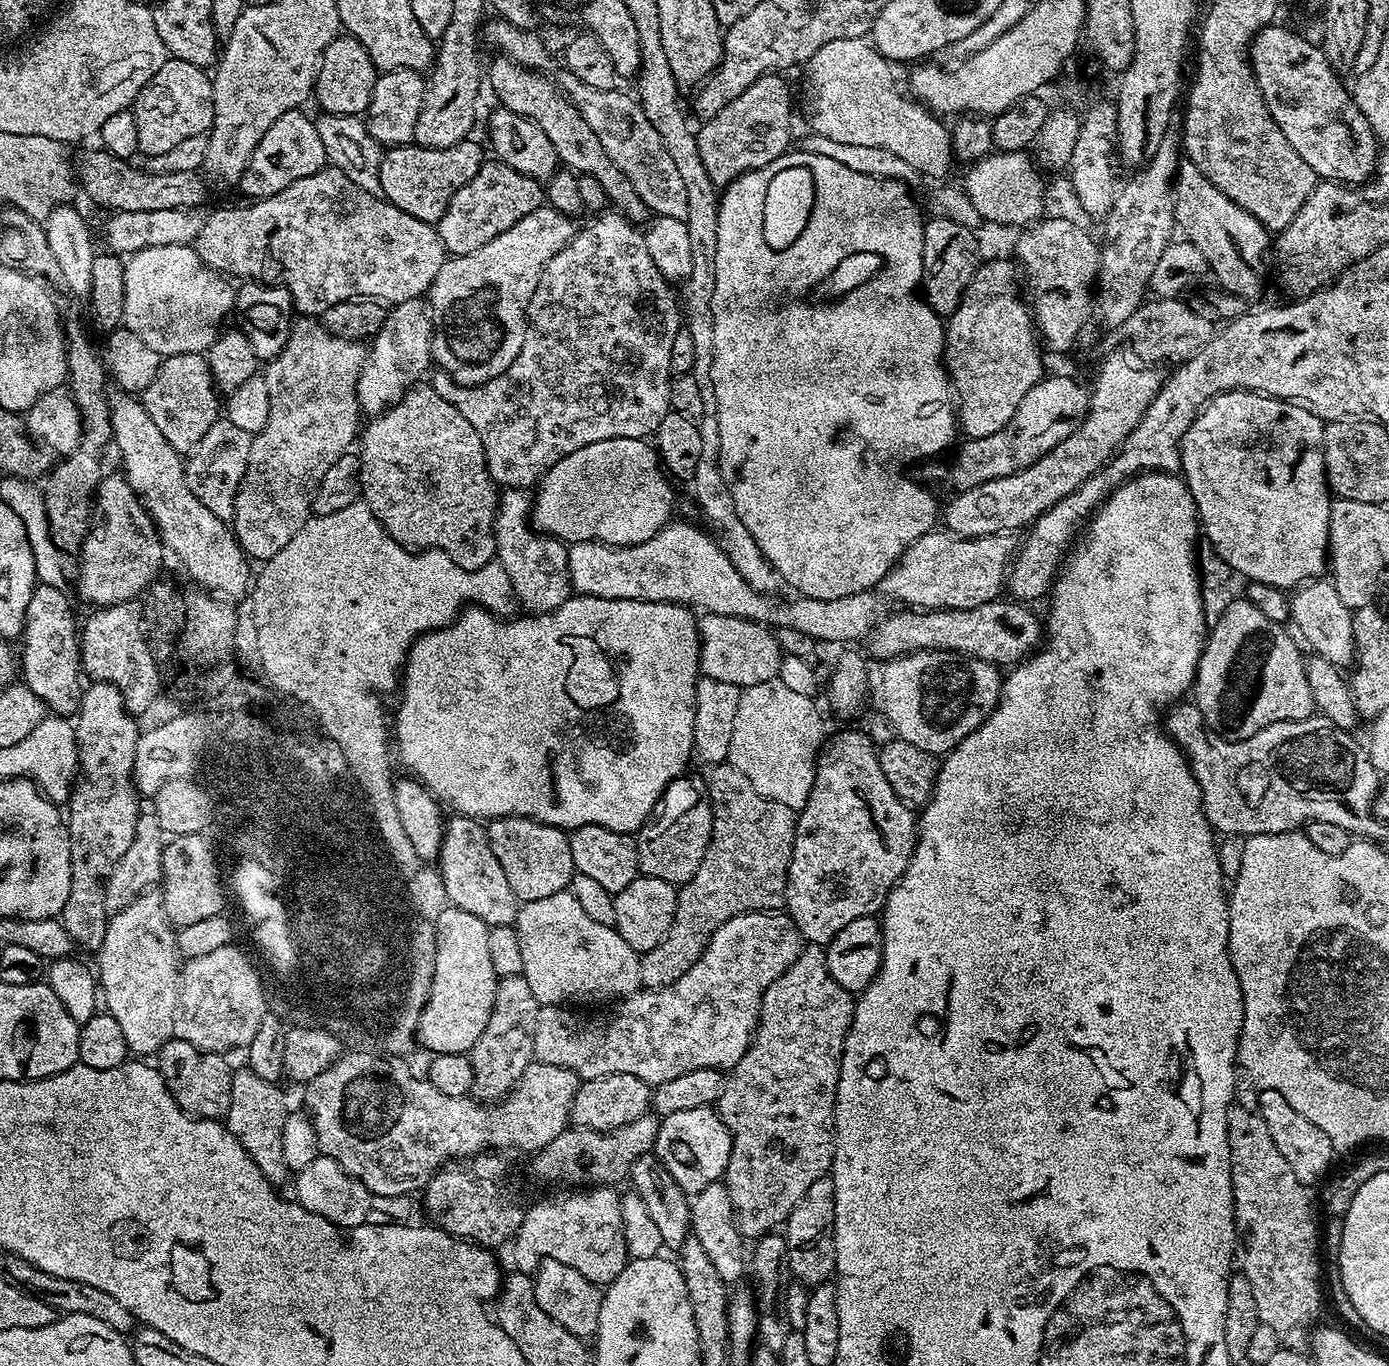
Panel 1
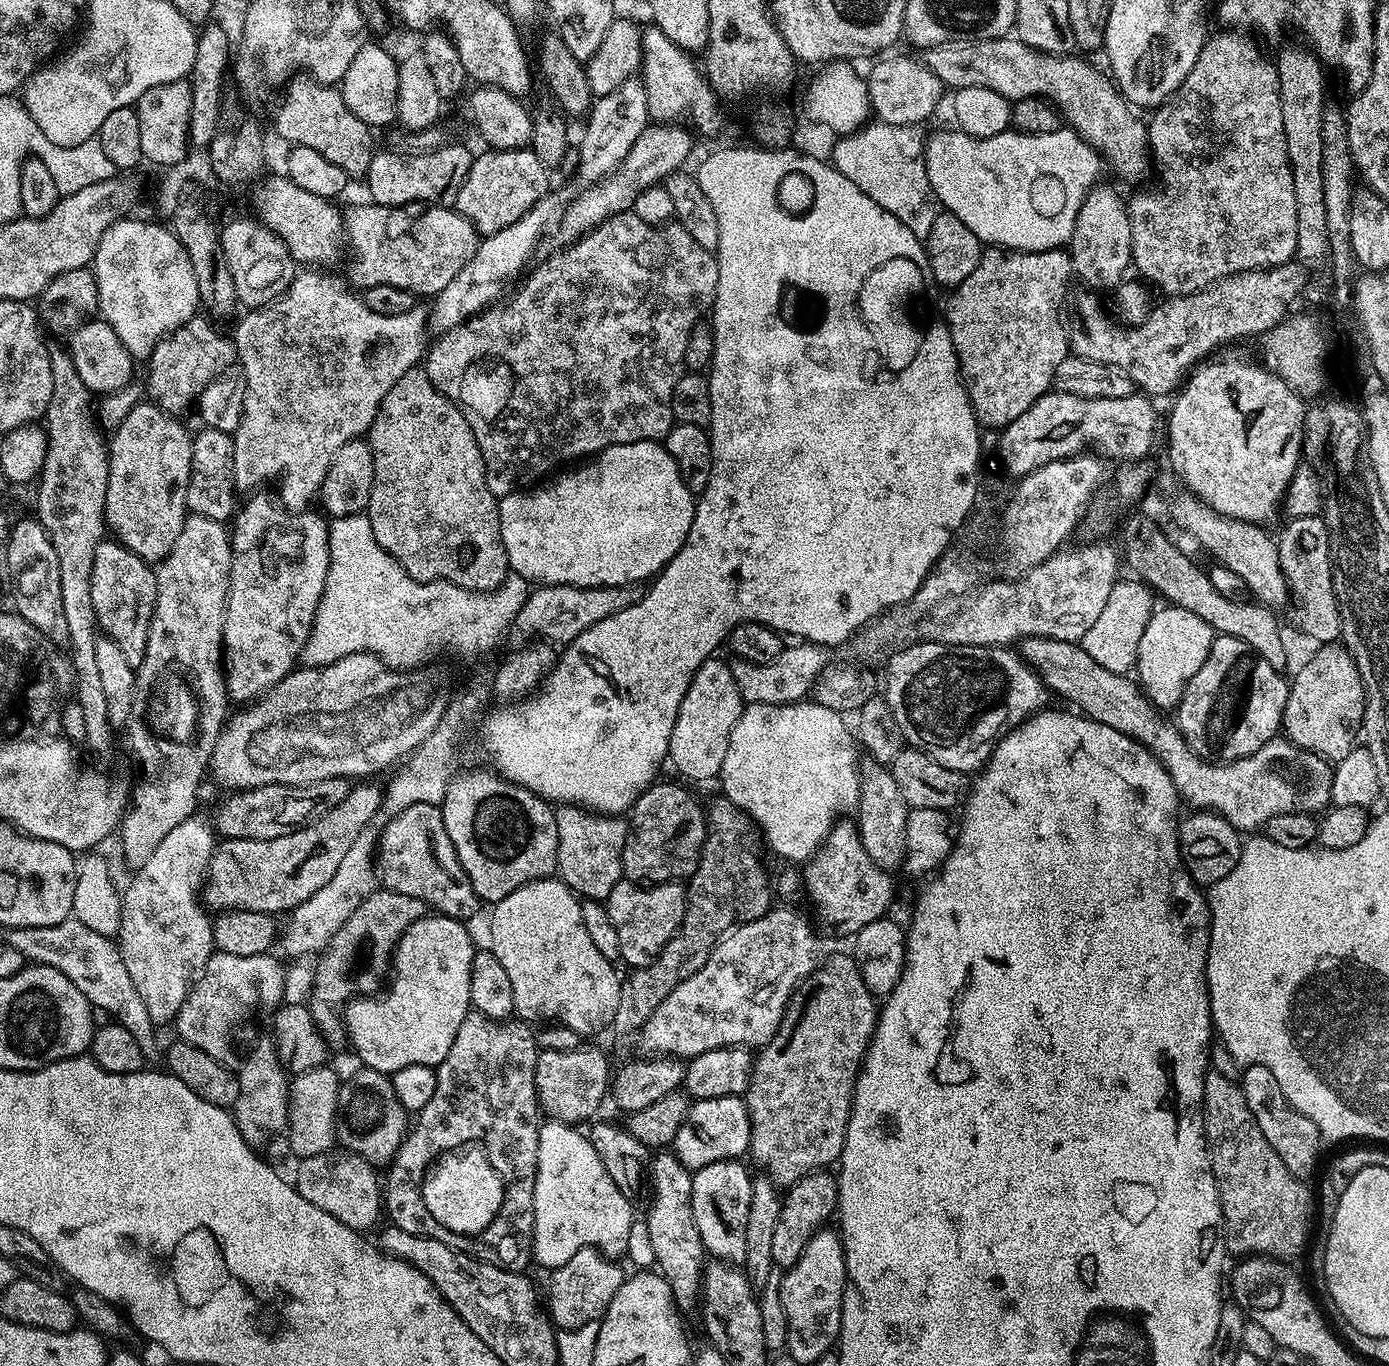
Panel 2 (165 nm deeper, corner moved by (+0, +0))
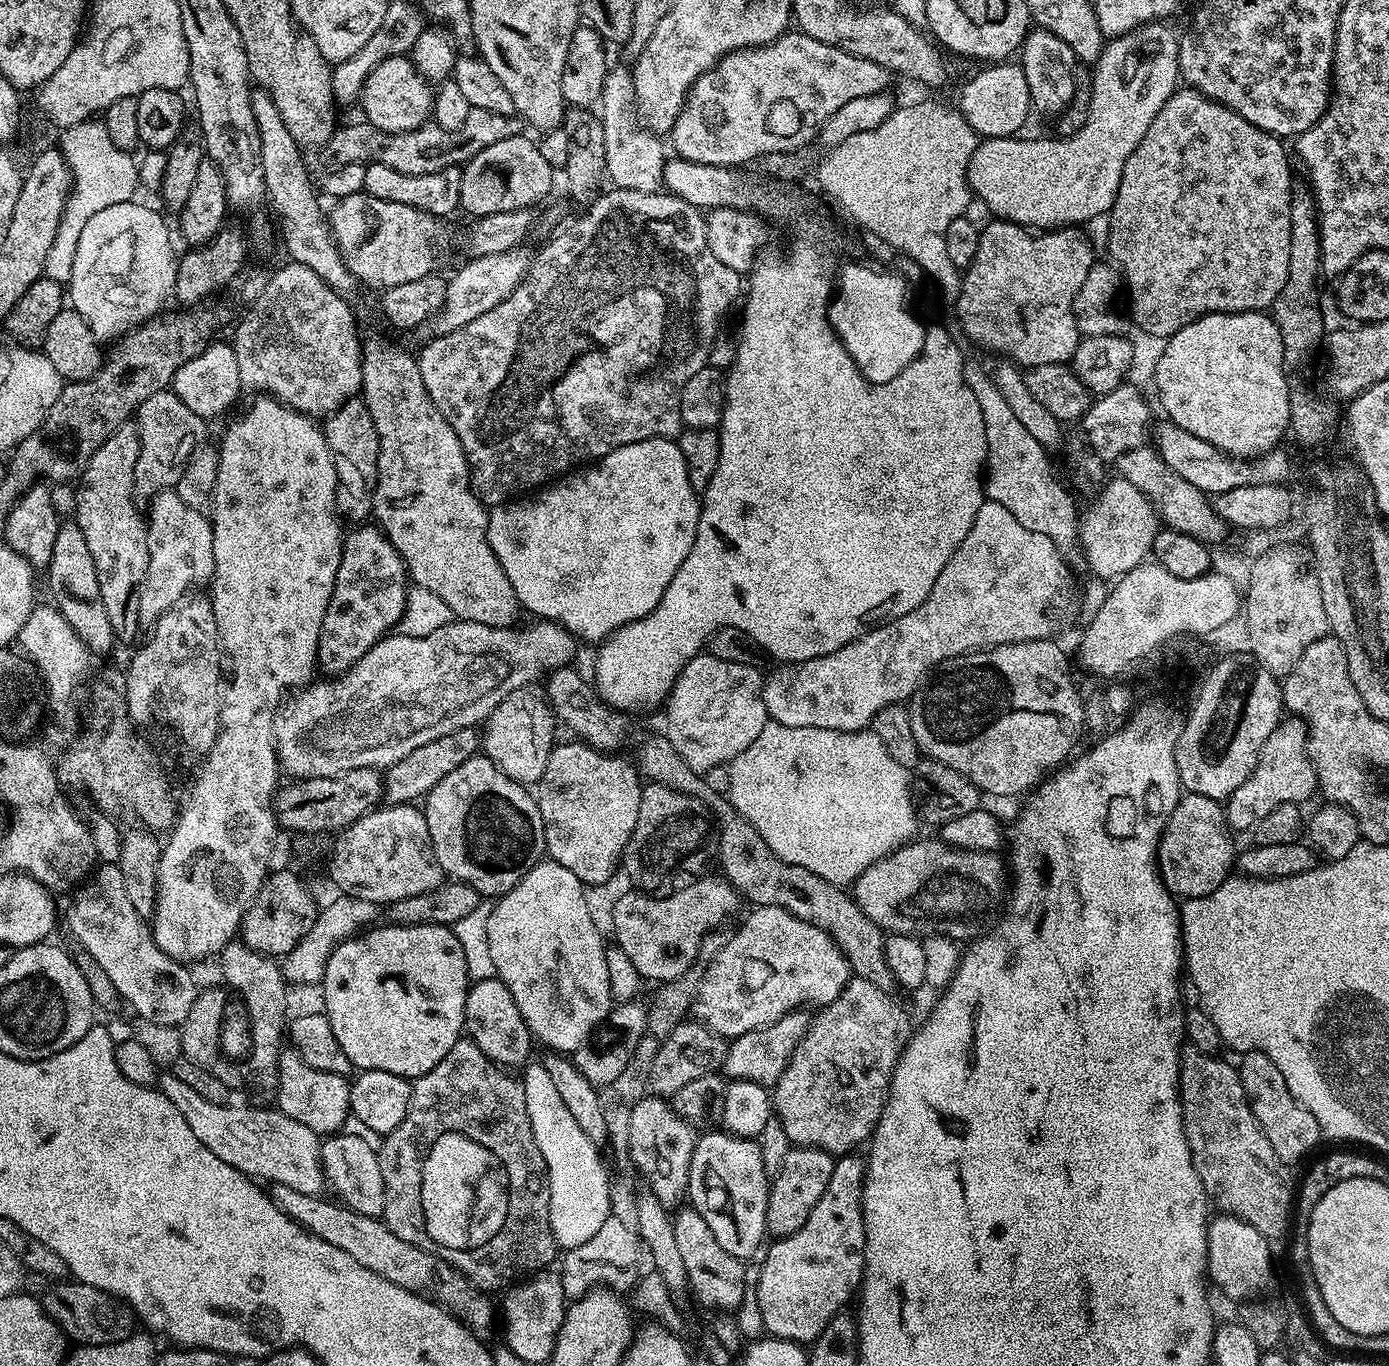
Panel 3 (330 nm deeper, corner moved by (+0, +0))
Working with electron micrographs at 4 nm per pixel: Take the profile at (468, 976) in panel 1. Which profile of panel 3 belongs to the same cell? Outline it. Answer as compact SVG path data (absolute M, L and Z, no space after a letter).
M389 923L388 928L380 927L336 945L324 963L322 1011L353 1069L386 1070L390 1074L415 1078L434 1070L462 1039L464 1007L470 987L466 954L455 931L447 924Z

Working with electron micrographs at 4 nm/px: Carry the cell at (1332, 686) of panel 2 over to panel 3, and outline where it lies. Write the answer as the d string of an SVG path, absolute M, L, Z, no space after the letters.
M1299 718L1281 719L1274 734L1262 742L1262 750L1250 778L1246 778L1246 782L1242 782L1242 786L1238 786L1238 790L1234 790L1234 794L1226 801L1228 827L1236 834L1247 828L1248 831L1255 829L1256 824L1262 822L1270 810L1274 810L1274 806L1303 805L1304 800L1310 799L1312 795L1315 797L1317 792L1316 771L1308 758L1308 729Z

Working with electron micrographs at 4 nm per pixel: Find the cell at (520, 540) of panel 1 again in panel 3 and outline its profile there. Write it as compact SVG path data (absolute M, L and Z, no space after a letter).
M529 686L514 690L514 694L506 694L506 698L498 702L496 709L488 715L488 719L482 725L483 755L488 756L490 762L494 762L494 766L498 766L502 774L506 774L506 778L525 786L539 785L542 778L540 772L540 691L539 687Z

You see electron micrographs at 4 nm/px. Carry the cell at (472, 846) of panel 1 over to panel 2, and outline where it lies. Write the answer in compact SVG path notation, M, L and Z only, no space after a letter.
M414 805L402 810L387 821L384 832L378 836L378 875L383 887L398 894L410 894L422 903L431 906L439 915L450 916L461 922L471 921L472 915L481 907L482 901L476 895L474 886L464 867L458 862L458 854L446 834L444 819L440 809L434 805Z

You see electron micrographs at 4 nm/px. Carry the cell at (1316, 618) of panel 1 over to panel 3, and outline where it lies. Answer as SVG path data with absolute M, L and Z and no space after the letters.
M1145 446L1126 450L1126 454L1116 459L1114 468L1119 475L1126 478L1126 482L1134 482L1134 486L1138 486L1142 494L1146 494L1146 498L1156 508L1161 521L1169 529L1180 531L1203 542L1220 540L1227 532L1230 532L1229 525L1224 523L1213 501L1202 490L1198 490L1198 486L1190 486L1186 478L1174 474L1174 470L1170 470L1170 466L1162 462L1155 447Z

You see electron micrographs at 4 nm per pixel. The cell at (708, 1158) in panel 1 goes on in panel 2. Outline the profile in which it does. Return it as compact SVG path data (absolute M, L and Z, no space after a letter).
M738 1096L730 1098L710 1098L697 1100L689 1107L678 1134L672 1139L671 1147L676 1156L690 1170L710 1166L710 1162L734 1160L749 1151L748 1143L752 1137L748 1105Z

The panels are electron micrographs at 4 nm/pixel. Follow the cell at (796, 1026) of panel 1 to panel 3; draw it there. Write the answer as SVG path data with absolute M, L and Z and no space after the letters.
M853 975L849 979L848 984L842 990L842 994L834 1002L823 1005L819 1009L817 1016L811 1017L806 1034L802 1038L802 1042L798 1042L798 1046L794 1050L794 1054L790 1054L790 1062L786 1062L786 1070L782 1070L782 1078L778 1078L776 1087L771 1089L772 1107L774 1109L775 1119L782 1122L782 1130L786 1130L786 1134L792 1139L793 1145L802 1148L821 1148L833 1154L852 1154L857 1151L856 1148L860 1143L867 1141L873 1130L876 1128L878 1118L884 1109L884 1102L888 1098L888 1087L892 1081L892 1075L896 1069L898 1058L902 1054L902 1050L908 1045L908 1037L910 1035L910 1027L908 1028L908 1016L895 1004L893 997L884 993L871 982L866 982L862 978Z

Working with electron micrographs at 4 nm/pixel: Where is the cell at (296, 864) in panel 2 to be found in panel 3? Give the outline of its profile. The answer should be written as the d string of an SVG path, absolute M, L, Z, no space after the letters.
M463 728L454 730L450 734L442 734L442 738L434 738L434 742L426 742L426 746L418 746L418 750L410 750L406 758L398 758L383 773L384 795L383 799L388 804L412 804L423 801L446 774L451 774L453 770L458 770L462 762L466 762L470 757L477 755L482 748L482 736L476 728Z

